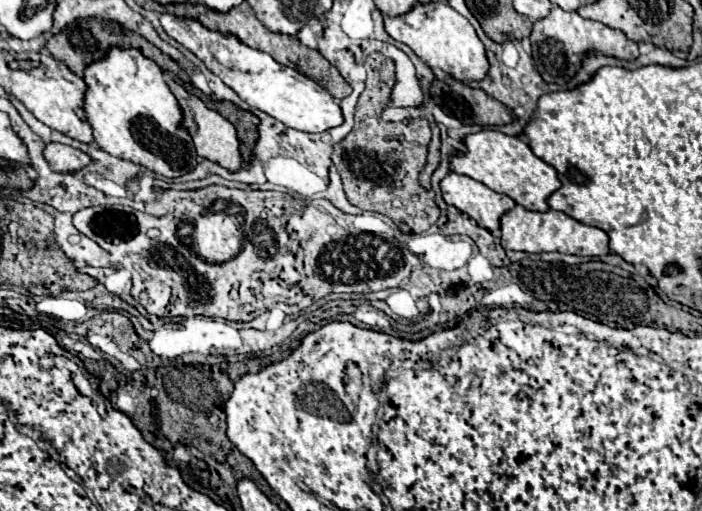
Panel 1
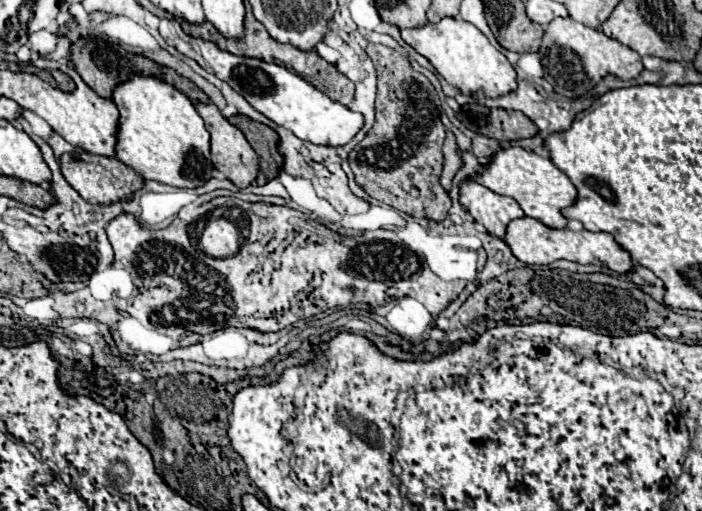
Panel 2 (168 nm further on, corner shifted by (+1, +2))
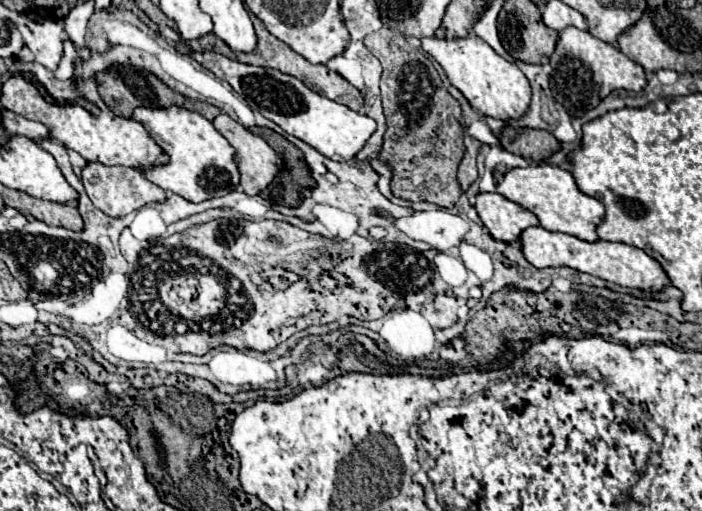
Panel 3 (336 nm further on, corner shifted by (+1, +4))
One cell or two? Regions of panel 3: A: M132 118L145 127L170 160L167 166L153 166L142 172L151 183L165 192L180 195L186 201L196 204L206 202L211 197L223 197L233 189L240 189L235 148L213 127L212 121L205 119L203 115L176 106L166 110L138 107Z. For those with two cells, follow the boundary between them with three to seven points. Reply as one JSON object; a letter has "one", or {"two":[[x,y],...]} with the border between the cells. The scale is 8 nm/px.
{"A":"one"}

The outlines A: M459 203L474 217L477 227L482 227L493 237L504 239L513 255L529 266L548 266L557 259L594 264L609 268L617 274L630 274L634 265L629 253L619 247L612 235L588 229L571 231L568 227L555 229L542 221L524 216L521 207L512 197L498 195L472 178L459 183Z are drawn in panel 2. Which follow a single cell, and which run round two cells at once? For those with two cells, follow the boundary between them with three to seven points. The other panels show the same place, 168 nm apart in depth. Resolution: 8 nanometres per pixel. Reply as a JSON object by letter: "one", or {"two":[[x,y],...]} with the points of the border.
{"A":{"two":[[523,216],[513,218],[506,225],[504,238]]}}

